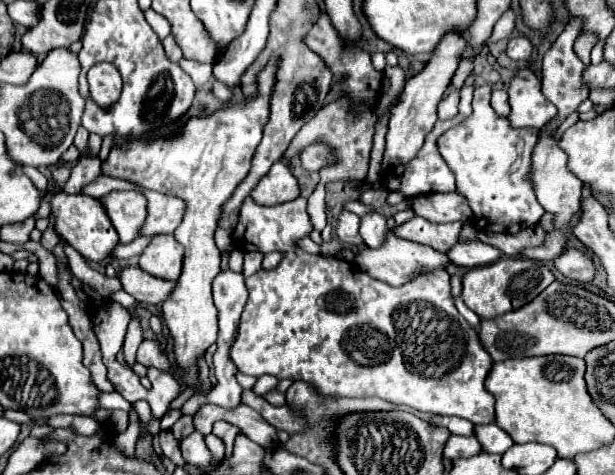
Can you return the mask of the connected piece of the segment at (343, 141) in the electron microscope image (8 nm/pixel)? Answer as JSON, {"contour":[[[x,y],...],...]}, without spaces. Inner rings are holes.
{"contour":[[[339,98],[337,102],[321,108],[313,120],[309,120],[299,134],[293,138],[289,150],[287,150],[287,158],[295,156],[297,152],[301,152],[305,146],[309,144],[325,144],[331,154],[333,154],[333,164],[321,168],[319,171],[320,182],[316,190],[308,198],[307,212],[314,229],[322,231],[327,225],[327,214],[325,204],[325,184],[327,182],[335,182],[335,180],[343,180],[343,182],[351,182],[351,180],[365,180],[367,170],[369,170],[369,152],[371,152],[371,142],[373,142],[373,134],[371,134],[371,126],[375,124],[377,114],[375,108],[369,106],[361,106],[357,110],[357,114],[353,114],[349,110],[349,102],[347,98]]]}

